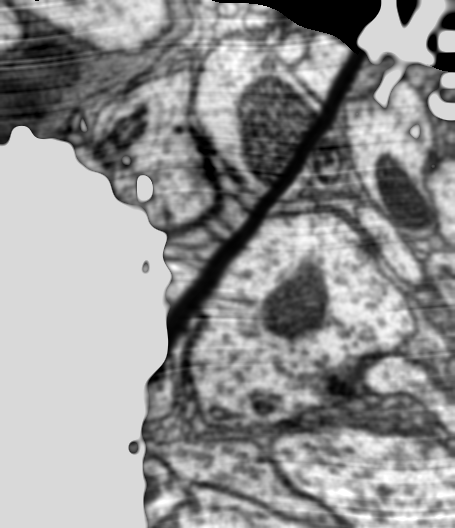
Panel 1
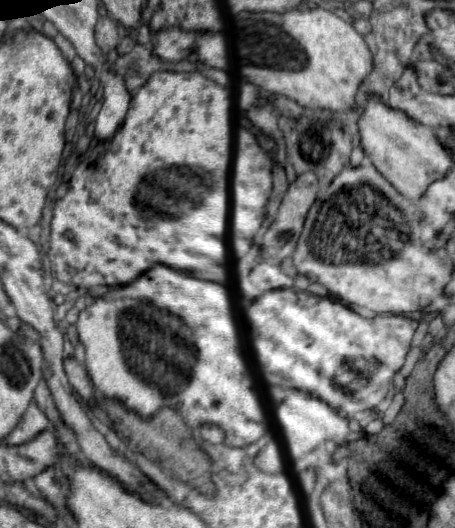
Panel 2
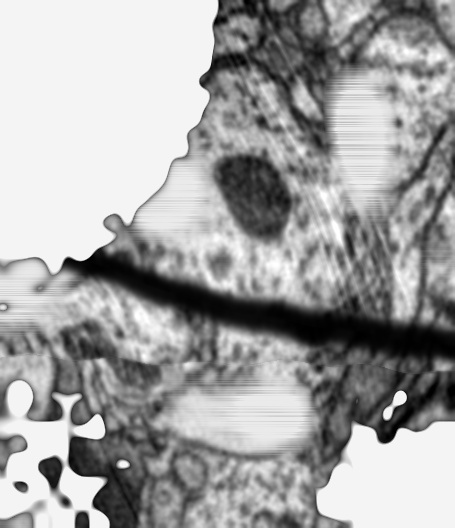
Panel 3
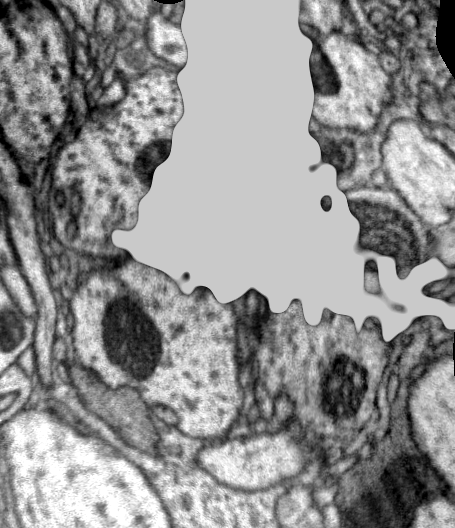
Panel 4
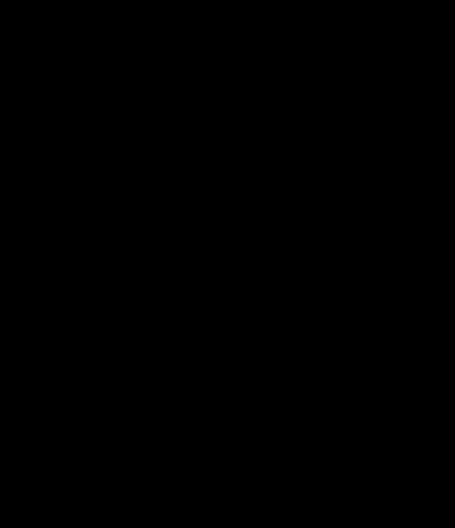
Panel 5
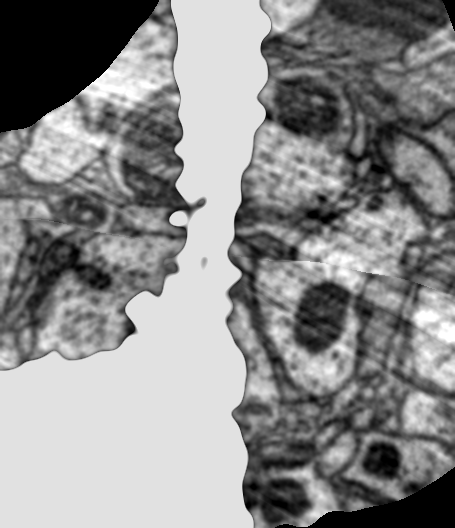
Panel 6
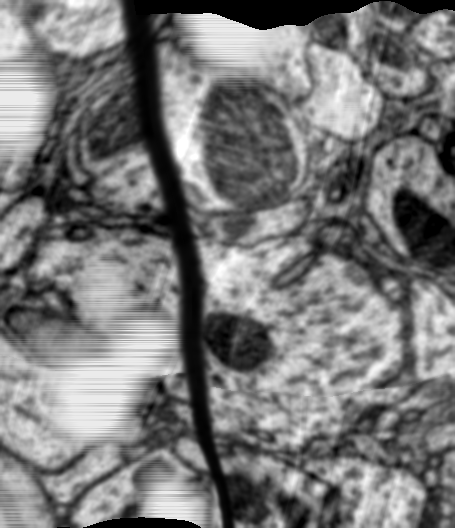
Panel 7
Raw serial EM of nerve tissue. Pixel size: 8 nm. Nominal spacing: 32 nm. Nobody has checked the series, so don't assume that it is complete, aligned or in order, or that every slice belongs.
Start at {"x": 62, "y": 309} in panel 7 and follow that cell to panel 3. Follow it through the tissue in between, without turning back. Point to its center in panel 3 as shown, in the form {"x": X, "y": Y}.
{"x": 321, "y": 398}

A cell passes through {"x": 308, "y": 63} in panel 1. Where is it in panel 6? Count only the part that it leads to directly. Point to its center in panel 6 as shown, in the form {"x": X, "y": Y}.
{"x": 63, "y": 147}

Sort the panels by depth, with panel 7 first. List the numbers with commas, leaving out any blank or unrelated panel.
7, 6, 4, 3, 2, 1

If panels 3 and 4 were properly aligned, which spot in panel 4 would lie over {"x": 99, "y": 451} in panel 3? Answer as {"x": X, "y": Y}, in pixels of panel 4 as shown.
{"x": 376, "y": 475}

